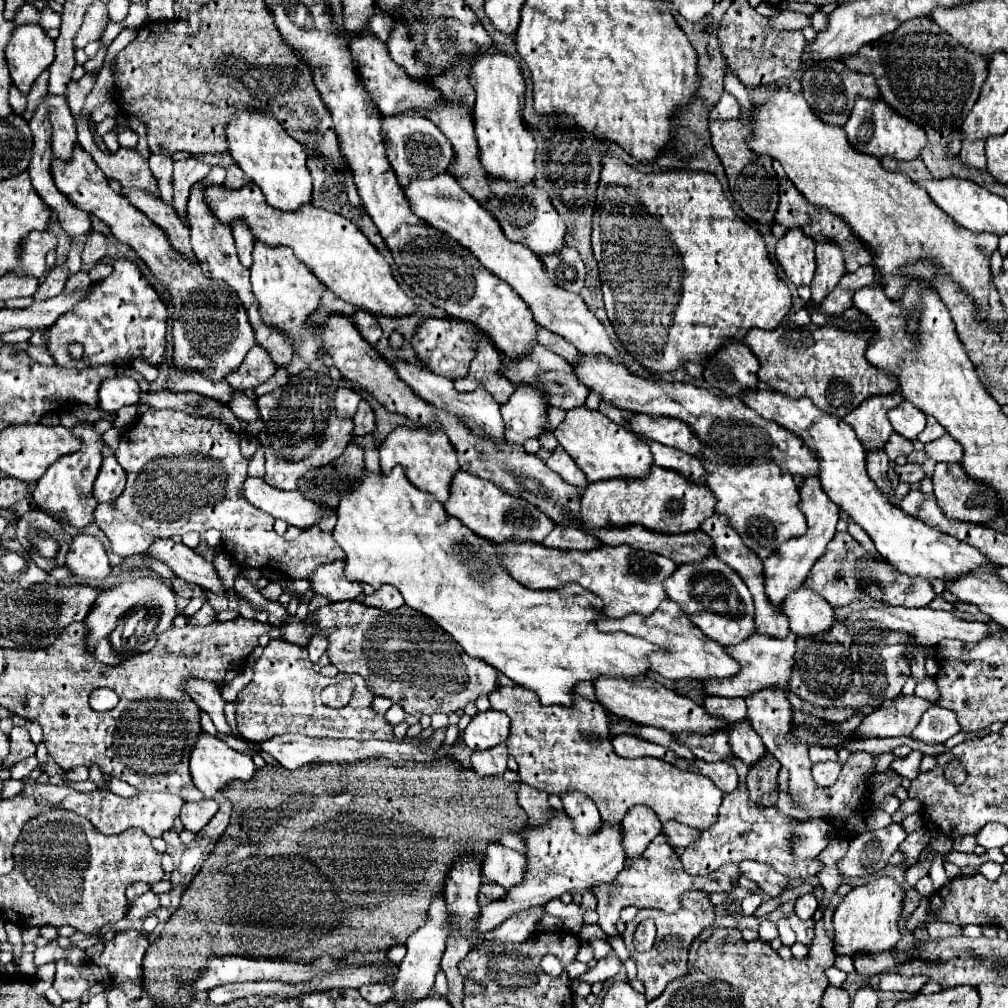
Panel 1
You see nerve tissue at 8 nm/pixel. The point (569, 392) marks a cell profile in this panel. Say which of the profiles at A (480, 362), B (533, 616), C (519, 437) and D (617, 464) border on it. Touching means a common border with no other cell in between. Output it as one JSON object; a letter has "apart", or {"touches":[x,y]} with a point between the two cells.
{"A":{"touches":[504,374]},"B":"apart","C":{"touches":[540,387]},"D":{"touches":[575,406]}}

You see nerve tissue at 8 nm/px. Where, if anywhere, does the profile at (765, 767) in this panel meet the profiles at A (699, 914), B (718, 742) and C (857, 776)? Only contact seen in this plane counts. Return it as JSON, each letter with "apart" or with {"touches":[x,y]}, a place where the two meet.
{"A":"apart","B":"apart","C":{"touches":[774,757]}}

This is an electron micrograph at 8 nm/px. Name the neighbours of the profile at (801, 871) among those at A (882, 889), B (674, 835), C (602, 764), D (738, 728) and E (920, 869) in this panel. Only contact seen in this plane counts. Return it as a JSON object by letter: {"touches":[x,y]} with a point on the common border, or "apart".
{"A":"apart","B":{"touches":[694,840]},"C":{"touches":[717,815]},"D":{"touches":[741,759]},"E":"apart"}

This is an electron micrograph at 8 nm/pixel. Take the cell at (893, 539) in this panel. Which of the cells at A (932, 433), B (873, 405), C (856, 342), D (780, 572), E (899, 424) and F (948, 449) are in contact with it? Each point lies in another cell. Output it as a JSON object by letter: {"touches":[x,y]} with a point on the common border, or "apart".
{"A":"apart","B":{"touches":[855,433]},"C":{"touches":[811,400]},"D":{"touches":[827,495]},"E":"apart","F":"apart"}

